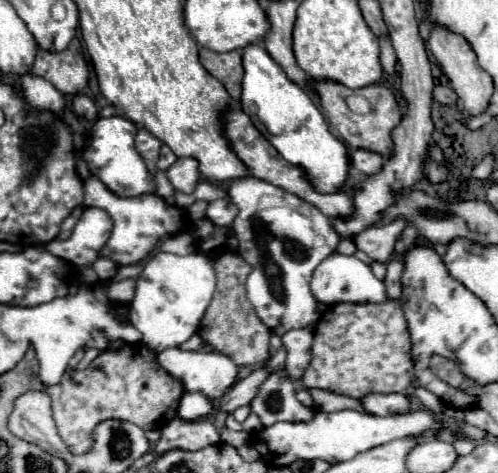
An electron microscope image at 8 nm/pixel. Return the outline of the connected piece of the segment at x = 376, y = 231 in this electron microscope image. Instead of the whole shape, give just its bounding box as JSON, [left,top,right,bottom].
[352,217,408,263]

